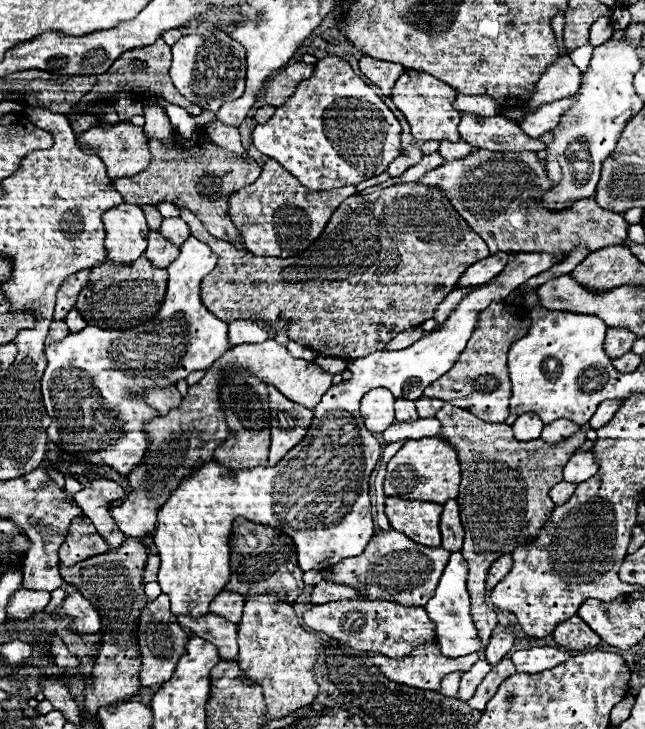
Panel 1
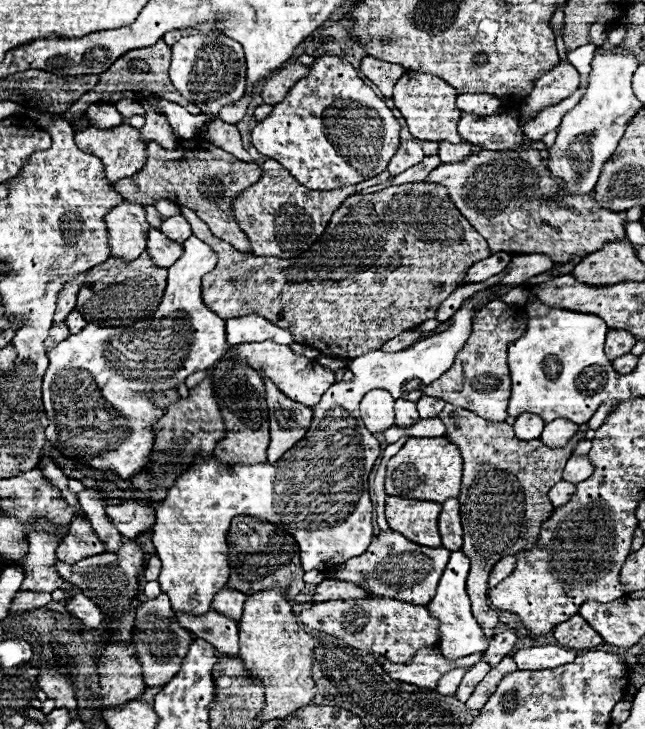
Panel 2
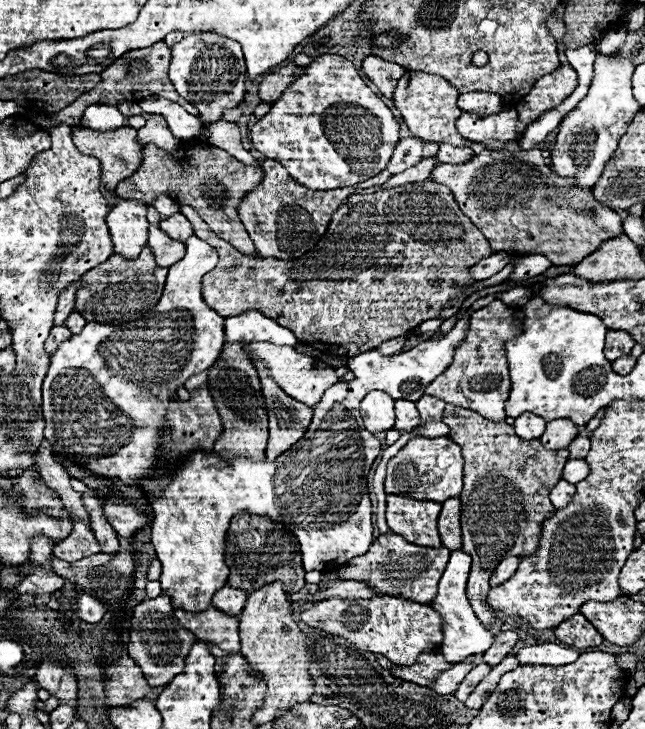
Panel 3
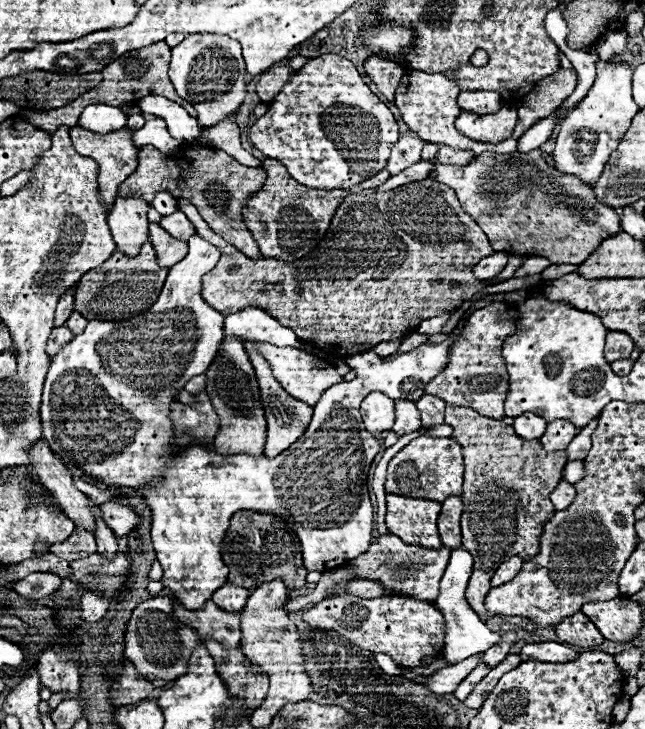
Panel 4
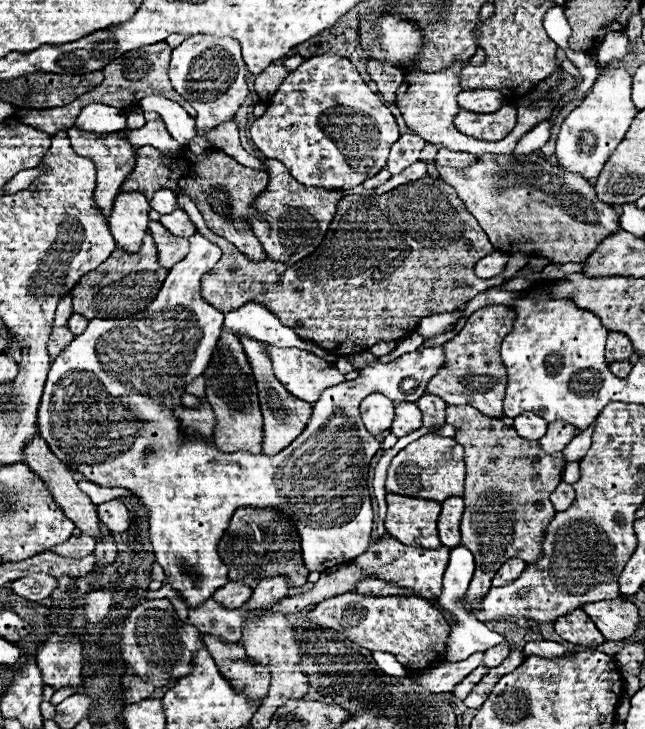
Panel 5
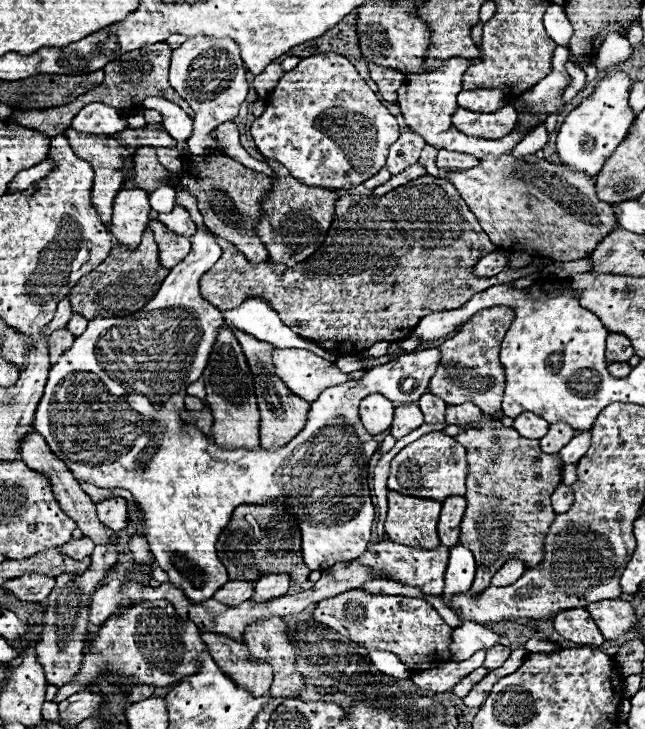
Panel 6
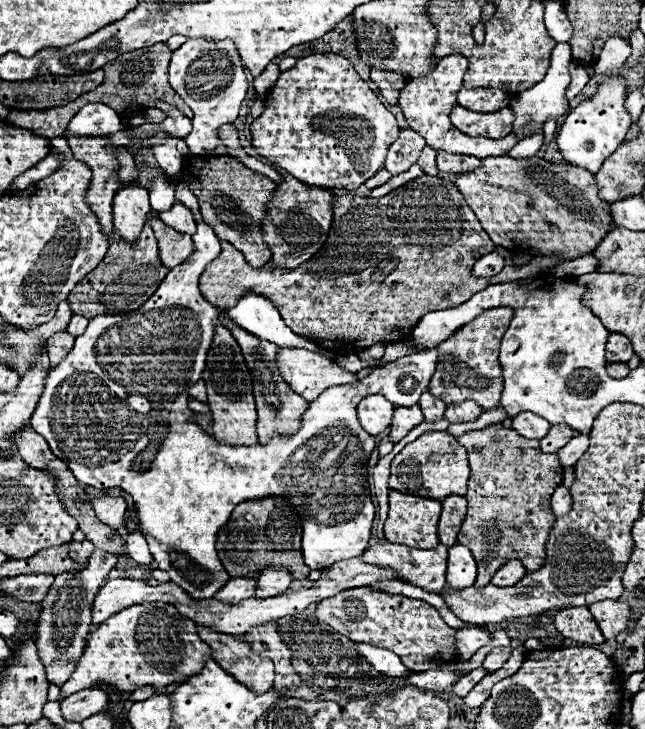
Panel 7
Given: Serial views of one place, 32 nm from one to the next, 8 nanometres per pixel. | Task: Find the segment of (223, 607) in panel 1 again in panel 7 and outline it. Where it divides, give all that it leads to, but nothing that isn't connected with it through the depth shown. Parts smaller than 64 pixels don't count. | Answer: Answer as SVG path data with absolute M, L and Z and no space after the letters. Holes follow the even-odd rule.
M234 578L234 580L228 580L226 586L214 594L214 598L224 604L240 604L242 600L254 596L254 590L256 590L256 580Z

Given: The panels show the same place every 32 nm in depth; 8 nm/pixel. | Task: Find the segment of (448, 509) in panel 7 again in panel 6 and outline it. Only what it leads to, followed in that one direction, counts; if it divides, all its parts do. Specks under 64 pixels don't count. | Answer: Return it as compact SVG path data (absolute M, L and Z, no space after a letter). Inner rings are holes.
M450 496L442 502L442 512L438 520L438 536L442 546L456 546L458 544L458 534L460 534L460 522L466 510L466 500L464 496Z

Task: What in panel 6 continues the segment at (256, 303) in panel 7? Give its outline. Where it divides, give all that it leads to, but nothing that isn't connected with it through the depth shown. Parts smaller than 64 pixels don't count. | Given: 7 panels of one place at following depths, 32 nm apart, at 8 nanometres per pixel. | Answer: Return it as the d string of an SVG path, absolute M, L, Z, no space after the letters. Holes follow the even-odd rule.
M250 298L238 308L224 312L224 326L230 330L242 330L254 338L274 344L276 348L306 348L326 360L336 360L318 344L294 334L288 326L282 324L278 314L268 304L264 304L264 300L258 298Z

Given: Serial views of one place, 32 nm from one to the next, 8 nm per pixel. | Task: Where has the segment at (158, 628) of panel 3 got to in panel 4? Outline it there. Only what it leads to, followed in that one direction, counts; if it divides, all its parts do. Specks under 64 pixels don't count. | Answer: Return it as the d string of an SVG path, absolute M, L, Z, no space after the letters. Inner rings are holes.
M168 596L160 598L148 598L140 602L132 618L128 620L126 628L126 658L140 670L140 674L152 684L152 686L166 686L176 676L186 674L188 658L196 644L200 644L200 638L192 628L182 626L182 622L174 616L172 600Z

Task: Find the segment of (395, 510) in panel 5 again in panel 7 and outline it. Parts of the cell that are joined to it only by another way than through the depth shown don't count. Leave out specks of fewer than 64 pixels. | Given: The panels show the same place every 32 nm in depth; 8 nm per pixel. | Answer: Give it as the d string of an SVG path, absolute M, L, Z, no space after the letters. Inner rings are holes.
M390 490L390 512L384 524L384 536L388 542L406 544L412 548L436 548L438 516L442 502L420 496L400 494Z

